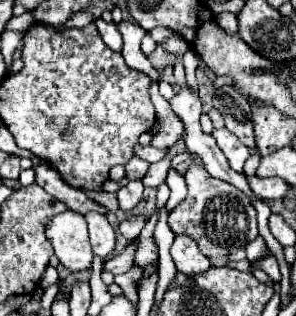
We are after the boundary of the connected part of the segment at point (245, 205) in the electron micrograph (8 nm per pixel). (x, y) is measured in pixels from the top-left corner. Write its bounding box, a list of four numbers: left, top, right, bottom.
[168,162,258,258]

